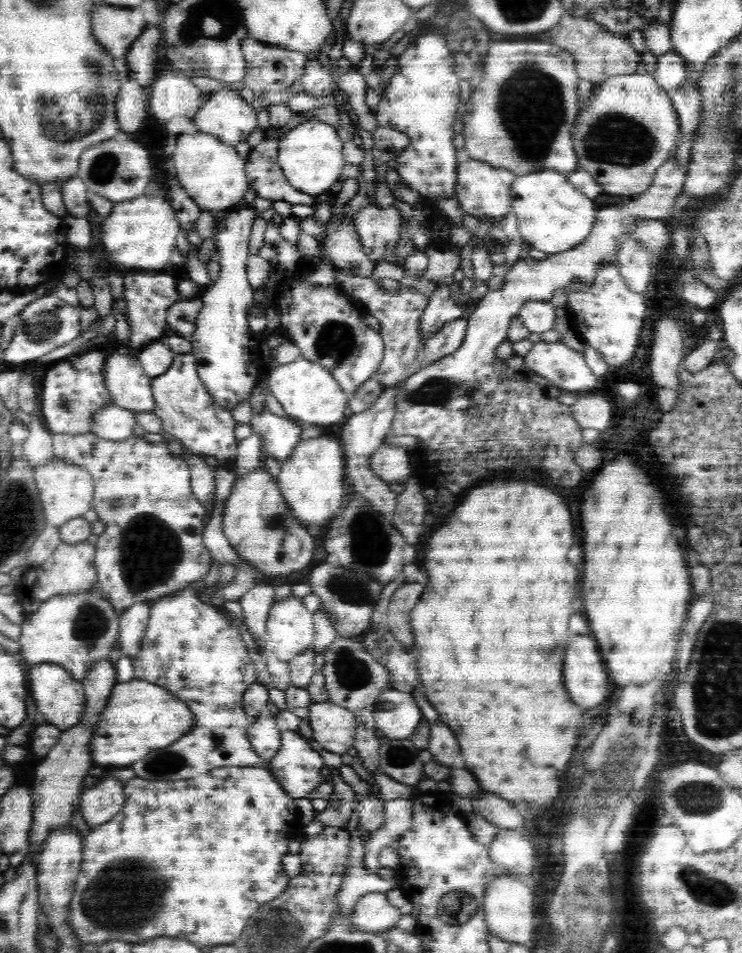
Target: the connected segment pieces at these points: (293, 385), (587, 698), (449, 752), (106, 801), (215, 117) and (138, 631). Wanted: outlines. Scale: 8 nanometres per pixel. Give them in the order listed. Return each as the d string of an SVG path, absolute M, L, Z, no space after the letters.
M300 358L288 364L281 364L268 373L268 387L270 392L280 402L286 414L302 423L332 424L346 420L347 402L350 395L338 384L332 373L324 367Z
M576 636L566 646L564 686L574 704L592 708L608 694L608 671L593 636Z
M436 720L430 726L430 736L427 749L431 751L434 761L452 768L458 752L458 742L454 732L442 724L440 720Z
M108 777L103 778L96 786L84 788L79 811L88 826L104 824L122 810L126 799L124 786L120 779Z
M214 90L209 93L208 102L192 118L200 132L216 136L223 143L235 146L247 140L249 134L258 127L258 114L244 98L233 90Z
M144 602L134 603L127 606L119 614L119 644L120 652L130 658L140 654L141 642L144 631L148 626L151 606Z

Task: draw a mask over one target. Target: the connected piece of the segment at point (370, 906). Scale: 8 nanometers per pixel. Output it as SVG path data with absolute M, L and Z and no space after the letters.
M368 893L356 902L350 917L354 927L379 935L380 931L396 927L400 916L400 909L388 902L386 893Z

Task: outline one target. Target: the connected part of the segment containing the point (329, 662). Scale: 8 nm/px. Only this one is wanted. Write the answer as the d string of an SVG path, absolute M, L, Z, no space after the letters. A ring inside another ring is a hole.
M362 634L353 639L354 641L351 637L340 636L334 638L334 642L323 652L325 664L321 672L326 680L328 700L354 713L356 730L353 747L356 748L357 756L363 760L365 767L374 774L380 771L381 747L379 738L376 737L374 710L378 695L389 688L390 673L365 649Z

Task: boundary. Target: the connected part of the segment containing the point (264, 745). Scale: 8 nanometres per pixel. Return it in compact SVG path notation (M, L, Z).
M260 715L249 728L252 748L268 762L281 747L282 732L276 715Z

